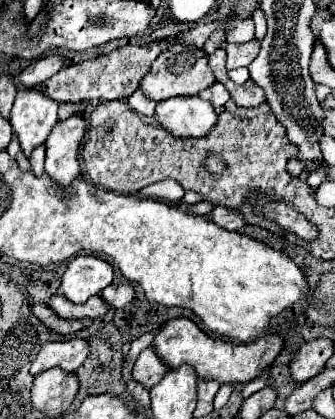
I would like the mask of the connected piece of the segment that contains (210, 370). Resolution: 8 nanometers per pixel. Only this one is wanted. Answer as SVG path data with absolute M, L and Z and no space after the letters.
M179 317L165 323L159 329L153 341L153 349L159 353L159 357L165 363L169 363L171 369L177 369L181 363L195 367L199 379L217 379L221 383L249 383L255 377L259 377L267 367L271 367L271 363L277 359L277 355L283 349L283 341L279 335L267 333L247 345L245 343L233 345L229 341L209 337L191 319Z

